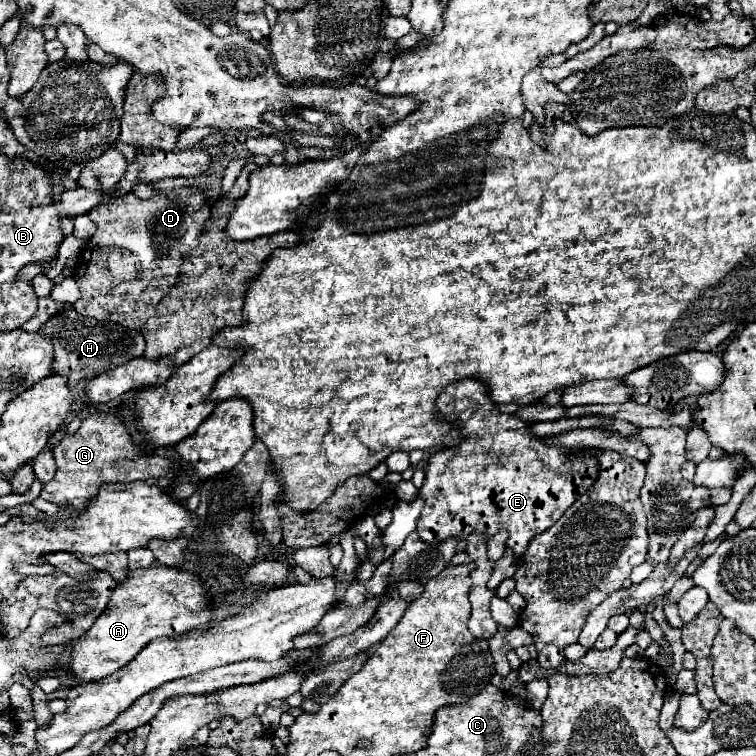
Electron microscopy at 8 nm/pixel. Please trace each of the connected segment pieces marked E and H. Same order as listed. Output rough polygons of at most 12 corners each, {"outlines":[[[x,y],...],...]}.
{"outlines":[[[469,377],[441,417],[477,425],[427,463],[425,543],[507,529],[523,557],[597,479]],[[73,307],[41,327],[71,385],[143,357],[141,331]]]}

